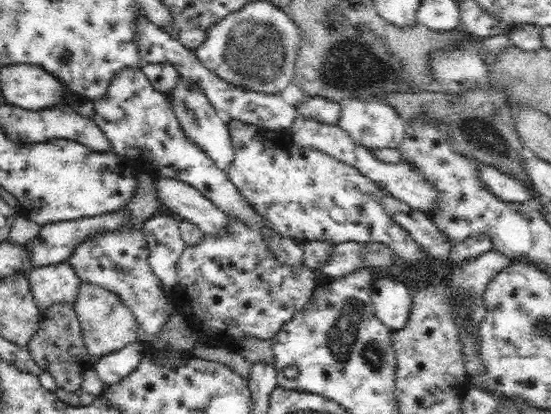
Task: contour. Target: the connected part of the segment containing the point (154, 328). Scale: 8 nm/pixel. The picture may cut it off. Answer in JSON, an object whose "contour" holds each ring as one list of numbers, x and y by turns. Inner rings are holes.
{"contour":[[140,226,131,229,123,227,114,231,104,232,103,235,95,235,90,239,86,238,82,243,77,244,76,249,68,261,72,264,73,270,81,282,103,287,107,291,113,291,119,295,119,299,127,305,127,309,133,312,136,323,138,324,138,341,147,343,151,342,155,336,161,334,161,328,165,326,169,318,169,301,170,296,164,292,162,282,159,277,150,269,148,259,148,244,144,237,144,232]]}

